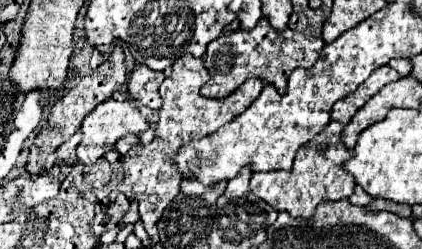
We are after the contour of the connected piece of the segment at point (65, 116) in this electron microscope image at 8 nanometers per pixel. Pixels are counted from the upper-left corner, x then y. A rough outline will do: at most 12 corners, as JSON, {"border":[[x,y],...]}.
{"border":[[124,52],[100,64],[54,104],[28,154],[42,174],[48,158],[96,104],[126,80]]}

